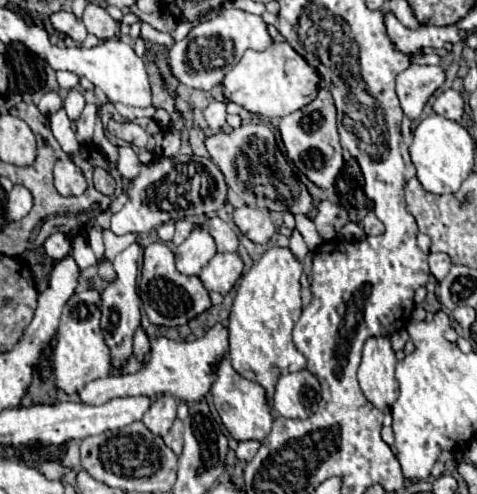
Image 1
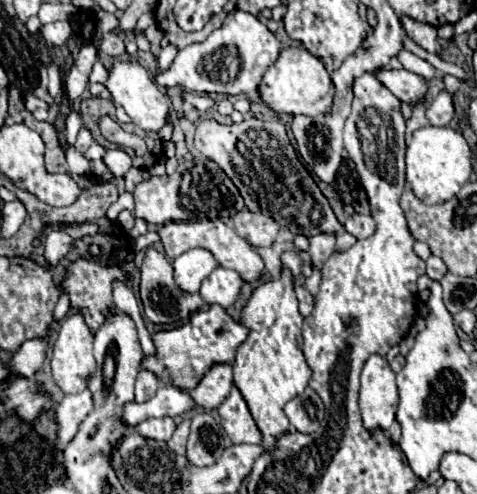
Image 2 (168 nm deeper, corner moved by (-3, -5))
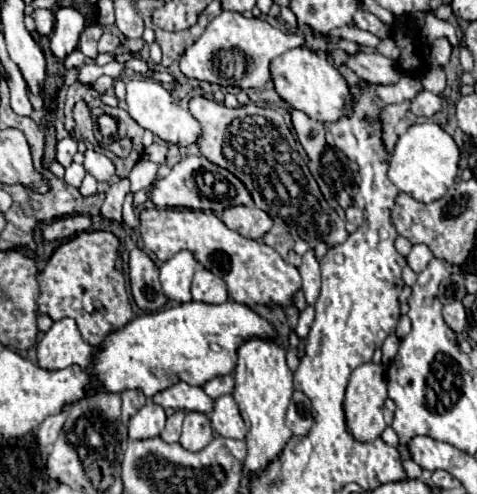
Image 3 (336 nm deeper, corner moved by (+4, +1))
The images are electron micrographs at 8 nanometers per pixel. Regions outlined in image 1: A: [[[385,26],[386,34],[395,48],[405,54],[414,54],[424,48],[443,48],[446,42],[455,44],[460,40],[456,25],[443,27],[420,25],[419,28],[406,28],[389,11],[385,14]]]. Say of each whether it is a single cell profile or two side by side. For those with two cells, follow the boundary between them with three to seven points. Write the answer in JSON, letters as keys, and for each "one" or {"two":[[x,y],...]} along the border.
{"A":"one"}

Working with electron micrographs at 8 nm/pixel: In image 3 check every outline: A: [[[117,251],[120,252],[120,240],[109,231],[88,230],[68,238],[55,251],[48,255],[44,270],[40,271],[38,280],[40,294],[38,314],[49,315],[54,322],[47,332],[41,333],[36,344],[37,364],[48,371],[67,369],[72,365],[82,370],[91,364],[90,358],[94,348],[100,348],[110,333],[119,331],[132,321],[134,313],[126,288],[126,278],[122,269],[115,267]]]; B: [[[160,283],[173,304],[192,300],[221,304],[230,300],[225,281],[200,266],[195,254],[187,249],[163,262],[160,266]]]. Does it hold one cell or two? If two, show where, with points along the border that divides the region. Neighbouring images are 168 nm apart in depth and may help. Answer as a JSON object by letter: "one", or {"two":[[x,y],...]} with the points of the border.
{"A":{"two":[[53,321],[64,317],[72,318],[82,338],[93,348]]},"B":{"two":[[199,265],[191,279],[189,292],[192,299]]}}

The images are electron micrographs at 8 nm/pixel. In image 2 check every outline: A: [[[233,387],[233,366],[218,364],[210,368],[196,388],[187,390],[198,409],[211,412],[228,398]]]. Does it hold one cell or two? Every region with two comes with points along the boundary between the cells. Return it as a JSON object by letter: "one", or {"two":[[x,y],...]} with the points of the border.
{"A":"one"}

